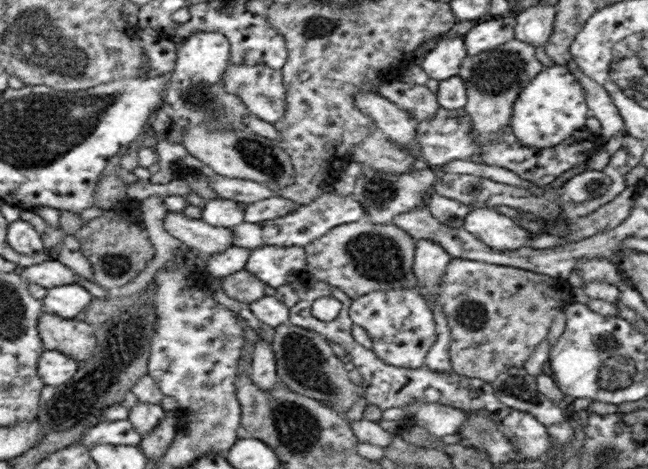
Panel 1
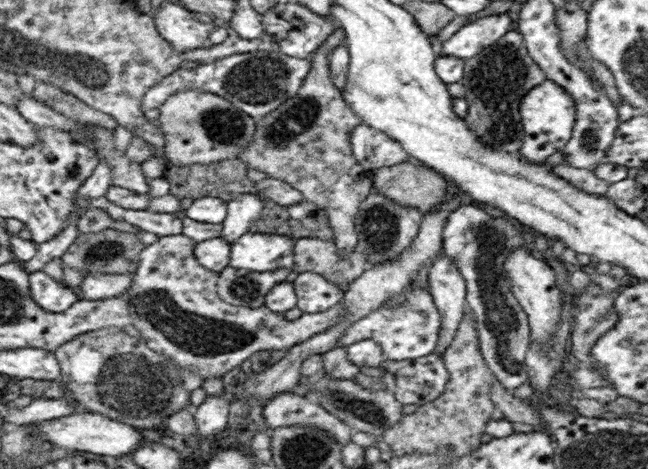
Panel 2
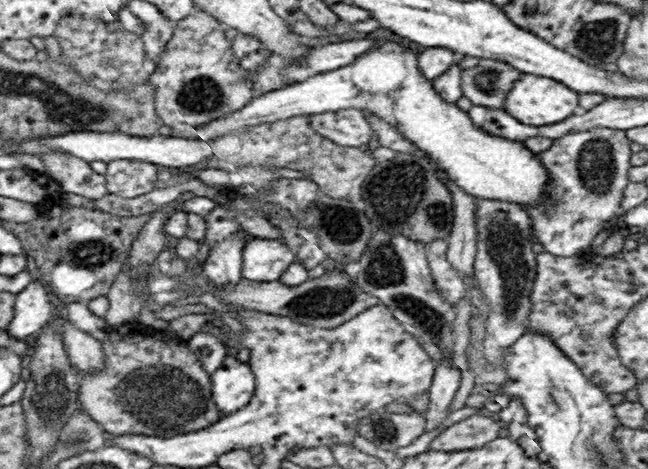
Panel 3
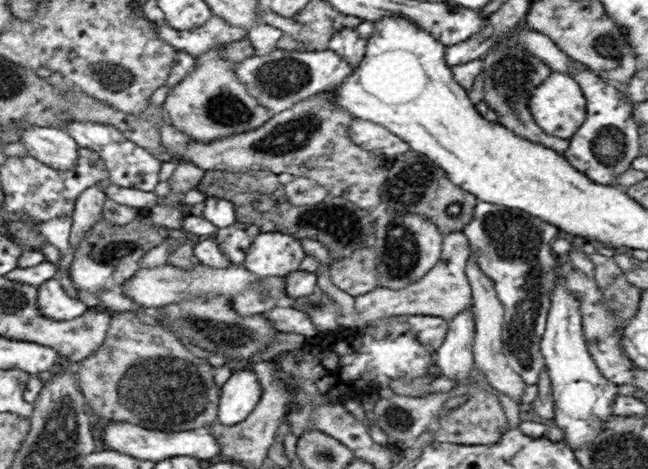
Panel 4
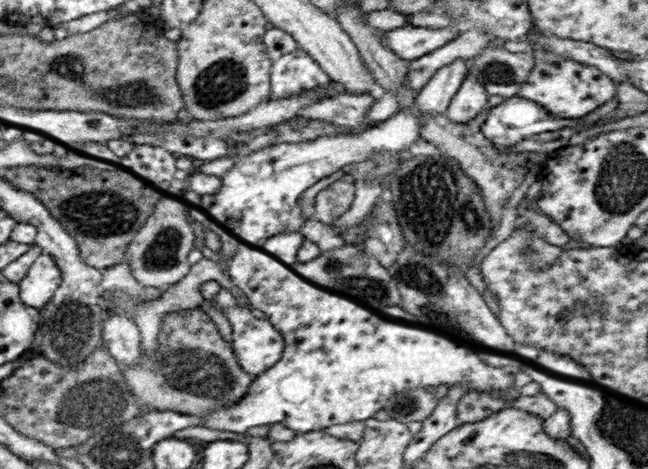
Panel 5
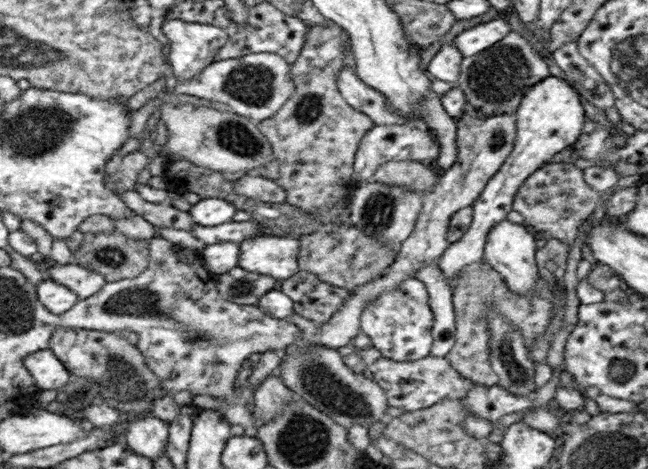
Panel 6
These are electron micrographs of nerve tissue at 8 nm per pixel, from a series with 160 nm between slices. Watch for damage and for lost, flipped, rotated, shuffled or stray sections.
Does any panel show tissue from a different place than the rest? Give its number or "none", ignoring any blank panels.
none

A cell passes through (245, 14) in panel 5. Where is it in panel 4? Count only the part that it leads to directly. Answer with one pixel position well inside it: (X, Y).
(209, 104)

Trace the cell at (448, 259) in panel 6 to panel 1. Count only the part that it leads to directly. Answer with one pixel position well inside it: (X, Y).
(553, 106)

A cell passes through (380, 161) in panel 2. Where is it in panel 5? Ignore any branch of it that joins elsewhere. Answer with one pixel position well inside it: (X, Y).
(349, 111)

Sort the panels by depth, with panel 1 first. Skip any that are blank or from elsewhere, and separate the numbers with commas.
1, 6, 2, 4, 3, 5

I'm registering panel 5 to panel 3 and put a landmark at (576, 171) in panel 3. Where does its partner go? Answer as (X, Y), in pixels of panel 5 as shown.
(602, 165)

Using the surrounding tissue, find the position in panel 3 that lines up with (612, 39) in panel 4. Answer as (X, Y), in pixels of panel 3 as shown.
(596, 39)

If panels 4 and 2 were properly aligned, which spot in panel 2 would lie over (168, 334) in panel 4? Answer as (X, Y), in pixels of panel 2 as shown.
(151, 332)

